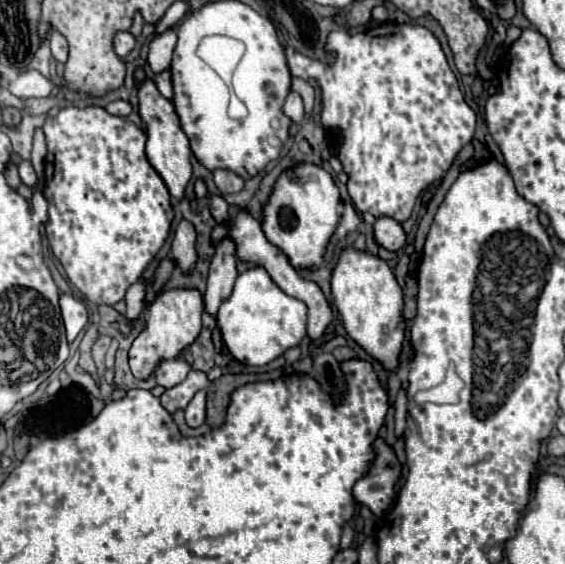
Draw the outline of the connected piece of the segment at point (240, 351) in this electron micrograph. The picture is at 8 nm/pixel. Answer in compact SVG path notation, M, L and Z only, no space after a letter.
M252 267L238 275L232 295L220 305L216 321L234 359L244 365L262 367L284 355L290 347L300 345L306 335L306 305L288 297L264 267Z

